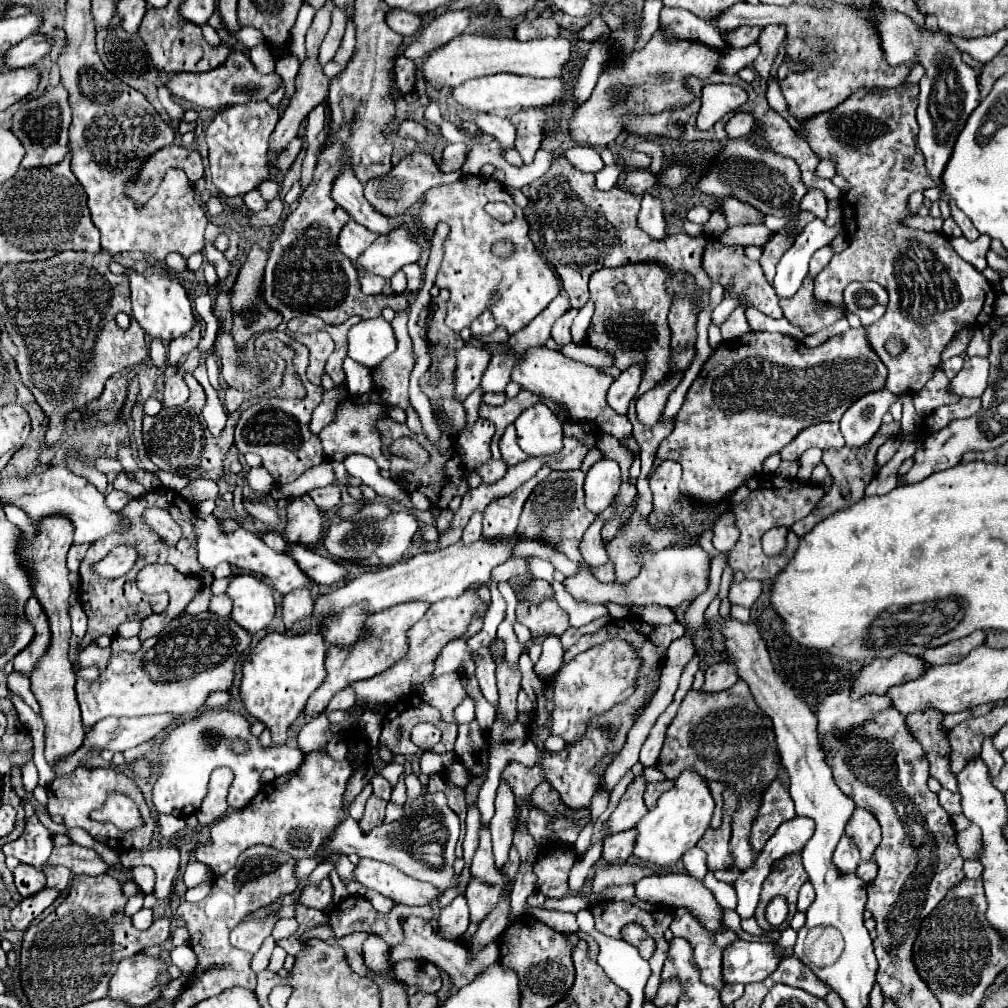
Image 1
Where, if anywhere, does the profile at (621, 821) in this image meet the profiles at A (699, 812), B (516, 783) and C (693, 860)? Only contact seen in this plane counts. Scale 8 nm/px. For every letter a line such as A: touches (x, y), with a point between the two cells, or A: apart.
A: touches (640, 819)
B: apart
C: apart

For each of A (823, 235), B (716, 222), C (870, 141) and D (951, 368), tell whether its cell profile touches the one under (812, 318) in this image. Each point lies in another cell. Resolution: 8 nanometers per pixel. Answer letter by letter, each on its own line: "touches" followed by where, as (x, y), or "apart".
A: touches (796, 291)
B: apart
C: touches (819, 301)
D: apart

